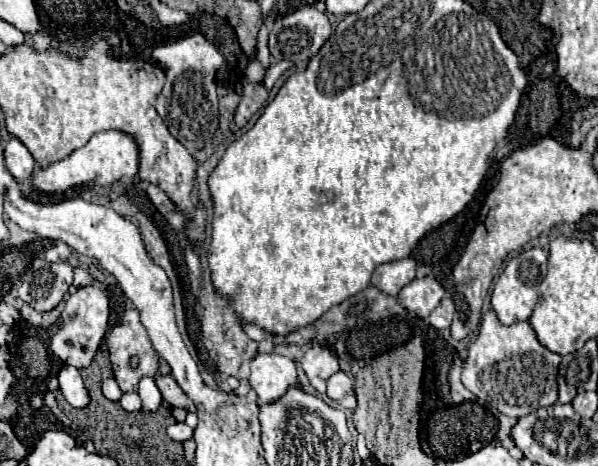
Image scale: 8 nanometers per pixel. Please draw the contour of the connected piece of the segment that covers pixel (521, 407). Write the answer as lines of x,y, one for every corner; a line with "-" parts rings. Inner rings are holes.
489,309
483,315
479,335
467,349
461,381
481,401
493,403
501,413
521,419
539,407
549,407
557,401
557,367
561,355
543,347
529,325
529,321
517,321
503,325
495,311

